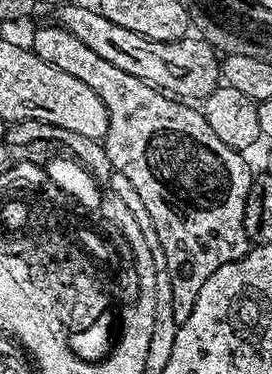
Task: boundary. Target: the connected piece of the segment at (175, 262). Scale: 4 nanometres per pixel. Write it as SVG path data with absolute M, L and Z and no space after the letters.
M57 23L42 25L34 33L32 51L40 59L52 63L52 67L60 67L60 71L68 71L68 75L76 75L80 83L88 83L96 95L104 103L108 111L108 127L104 144L113 172L124 175L132 187L136 187L136 195L144 202L148 216L152 219L152 227L156 227L156 235L160 235L160 247L164 251L165 272L172 279L172 303L174 318L178 325L192 315L192 307L196 307L196 295L200 295L200 287L204 287L204 279L212 275L224 263L239 261L251 248L252 242L246 235L244 227L244 207L248 199L248 191L252 180L252 172L246 166L241 152L229 149L220 139L216 139L212 127L204 119L204 115L193 104L183 103L163 90L156 89L147 81L136 79L136 75L128 75L128 71L120 71L120 67L108 63L108 59L100 59L92 47L80 43L80 39Z

